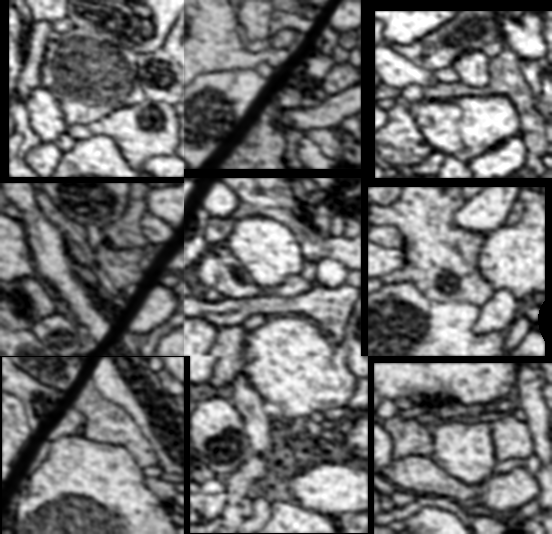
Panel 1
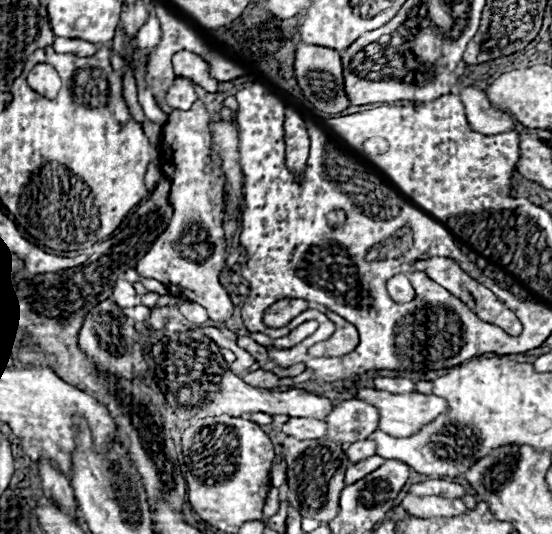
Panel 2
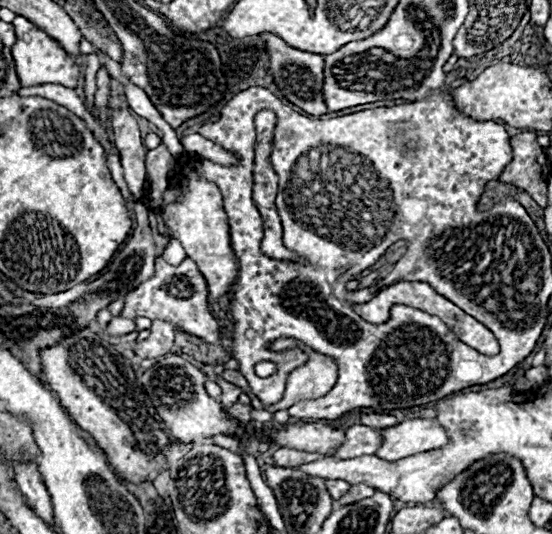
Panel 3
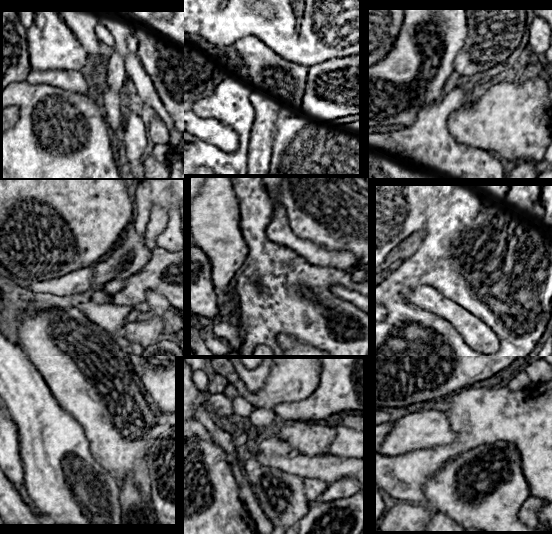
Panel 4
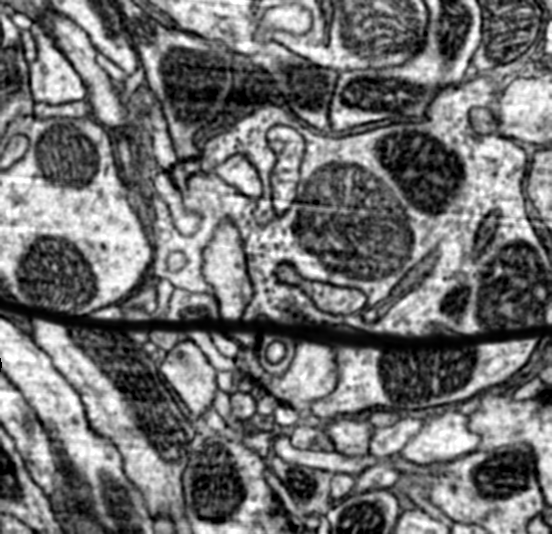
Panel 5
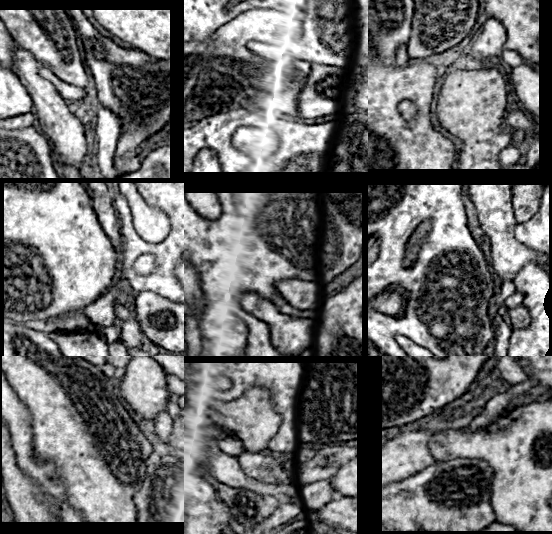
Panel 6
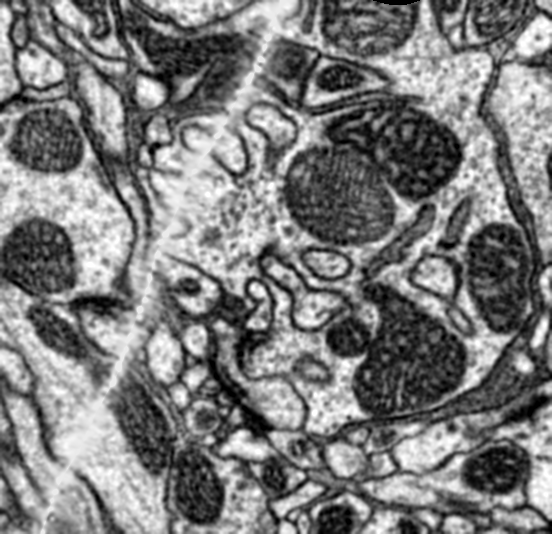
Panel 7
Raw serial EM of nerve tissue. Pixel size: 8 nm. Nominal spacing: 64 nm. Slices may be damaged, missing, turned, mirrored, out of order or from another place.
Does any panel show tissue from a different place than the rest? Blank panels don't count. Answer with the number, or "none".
1

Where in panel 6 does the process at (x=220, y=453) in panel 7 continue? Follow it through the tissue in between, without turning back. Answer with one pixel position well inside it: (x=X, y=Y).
(x=227, y=469)

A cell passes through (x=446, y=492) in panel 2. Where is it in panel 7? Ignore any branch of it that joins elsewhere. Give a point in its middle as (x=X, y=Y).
(x=397, y=532)

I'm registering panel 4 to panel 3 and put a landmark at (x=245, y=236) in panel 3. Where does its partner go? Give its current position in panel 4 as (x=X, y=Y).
(x=250, y=220)

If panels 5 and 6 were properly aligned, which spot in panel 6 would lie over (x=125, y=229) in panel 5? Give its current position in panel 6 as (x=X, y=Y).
(x=86, y=231)

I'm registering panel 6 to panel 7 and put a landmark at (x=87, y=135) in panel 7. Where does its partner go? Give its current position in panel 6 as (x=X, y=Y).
(x=50, y=166)

